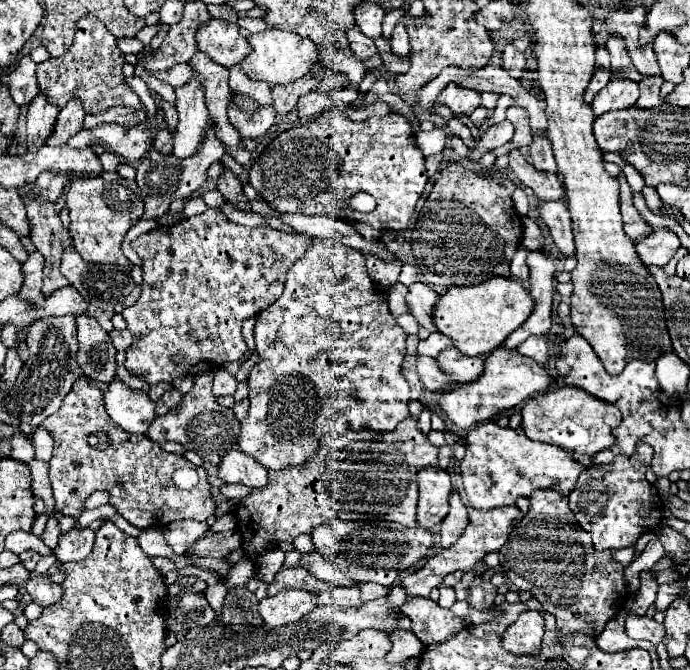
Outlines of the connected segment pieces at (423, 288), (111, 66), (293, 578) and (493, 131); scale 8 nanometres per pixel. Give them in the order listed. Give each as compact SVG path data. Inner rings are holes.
M415 282L409 286L409 294L407 294L407 304L409 310L413 312L413 316L417 318L417 322L427 328L429 332L437 332L437 326L433 324L433 308L437 304L441 296L427 284Z
M87 14L77 22L75 42L69 52L61 58L51 58L47 62L37 64L37 80L39 88L47 92L49 102L57 108L65 106L65 102L71 98L79 98L87 114L99 114L115 106L143 108L135 90L125 82L123 64L125 54L119 50L115 36L107 32L101 20L97 20L93 14Z
M295 566L295 568L281 568L273 582L269 582L267 586L267 594L269 596L275 596L279 594L281 590L289 590L289 588L301 588L301 590L309 590L309 592L323 592L323 590L331 590L333 584L327 584L327 582L321 582L317 580L311 572L307 572L305 568L301 566Z
M503 120L501 124L491 126L483 136L481 142L475 144L475 148L471 148L471 160L479 160L487 150L491 148L499 148L503 144L507 144L513 138L513 124L509 124L509 120Z

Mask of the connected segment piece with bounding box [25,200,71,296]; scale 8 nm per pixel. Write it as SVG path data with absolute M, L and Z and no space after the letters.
M31 200L25 206L27 206L27 220L31 226L31 240L35 248L45 256L43 294L49 296L57 288L69 286L67 278L61 276L59 272L59 264L61 264L61 252L67 246L71 246L71 236L69 230L61 226L53 202L41 204L37 200Z

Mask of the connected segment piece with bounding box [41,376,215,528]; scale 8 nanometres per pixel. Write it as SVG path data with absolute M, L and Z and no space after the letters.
M85 376L75 380L57 414L45 418L41 426L49 430L55 440L53 456L49 460L49 478L53 486L55 506L61 514L77 518L83 510L83 502L93 490L107 490L111 494L111 504L117 508L117 512L133 526L141 528L165 528L169 522L175 520L207 520L209 516L213 516L215 502L211 496L205 468L191 464L185 456L167 454L157 442L149 440L149 436L129 434L121 426L113 424L103 404L103 392L95 386L89 386Z

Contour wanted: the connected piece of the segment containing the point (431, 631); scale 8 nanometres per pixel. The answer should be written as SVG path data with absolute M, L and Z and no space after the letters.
M415 596L401 606L401 612L411 618L413 634L427 646L433 642L445 642L465 628L463 618L455 616L449 608L441 608L431 598Z

